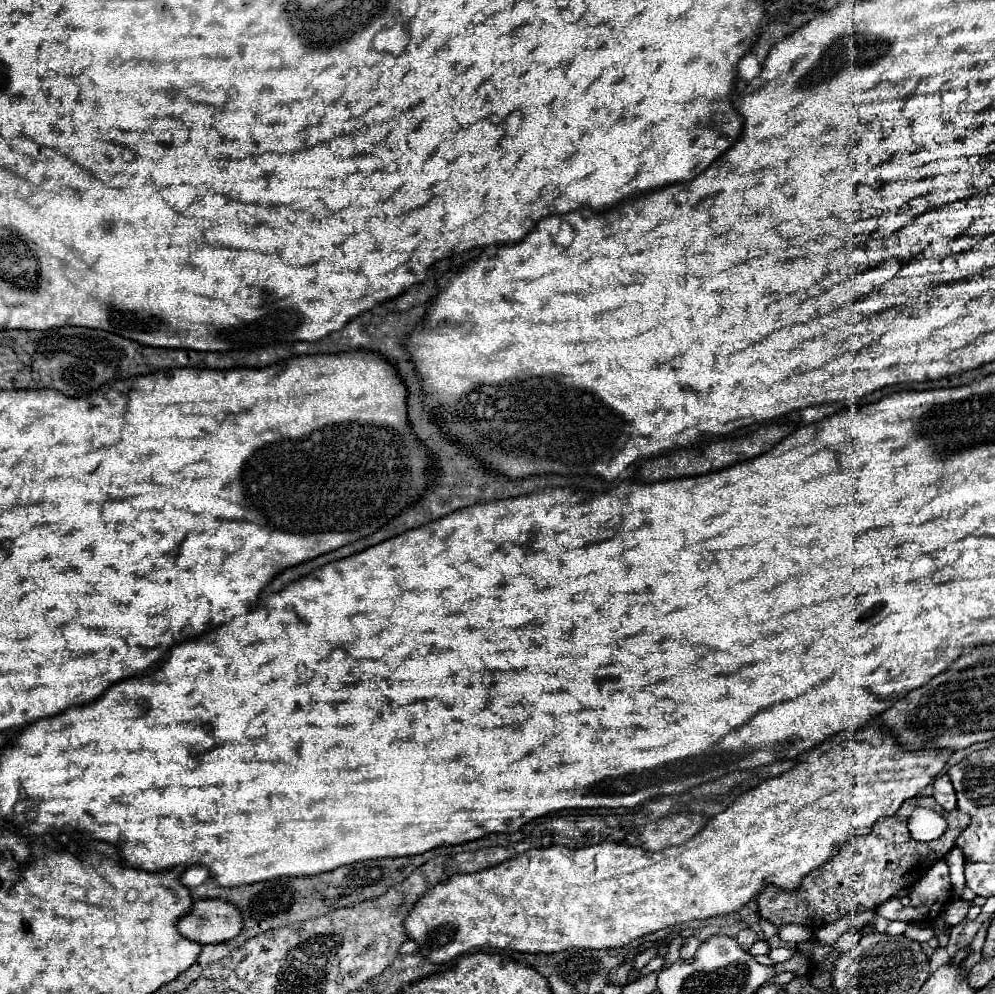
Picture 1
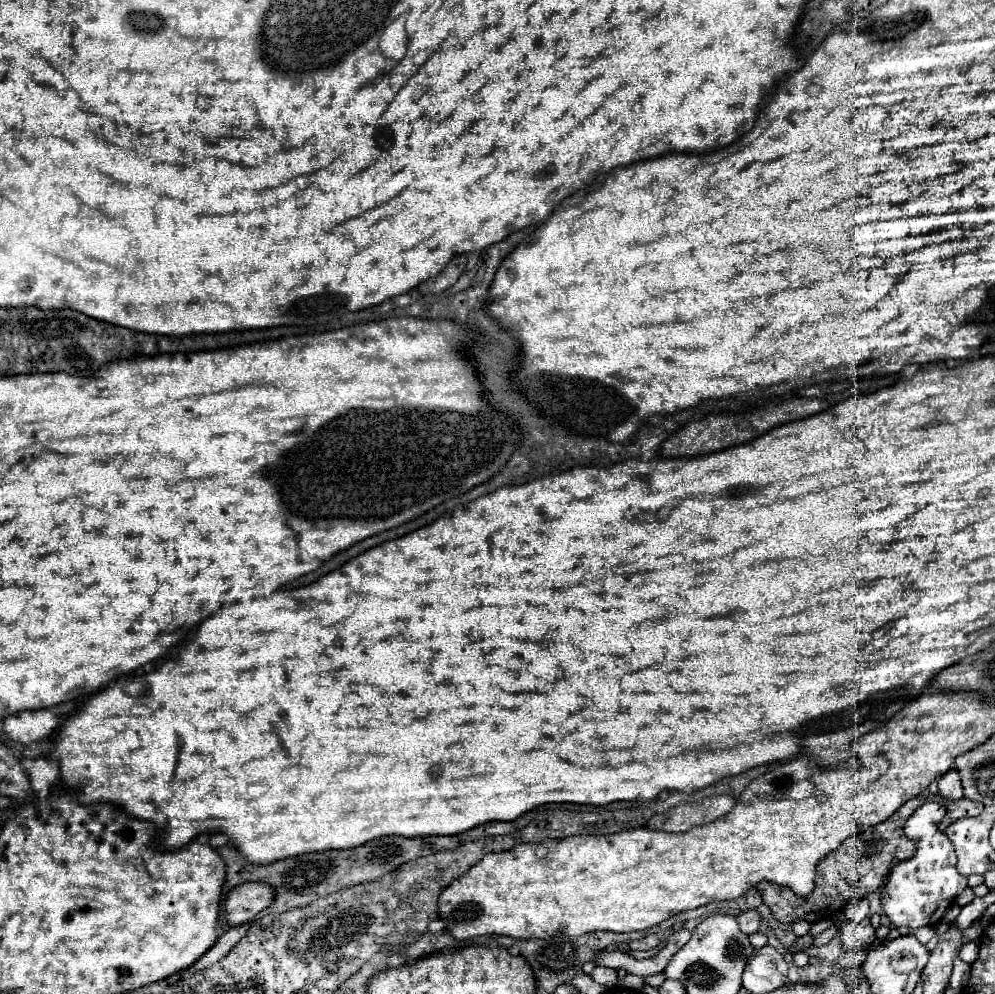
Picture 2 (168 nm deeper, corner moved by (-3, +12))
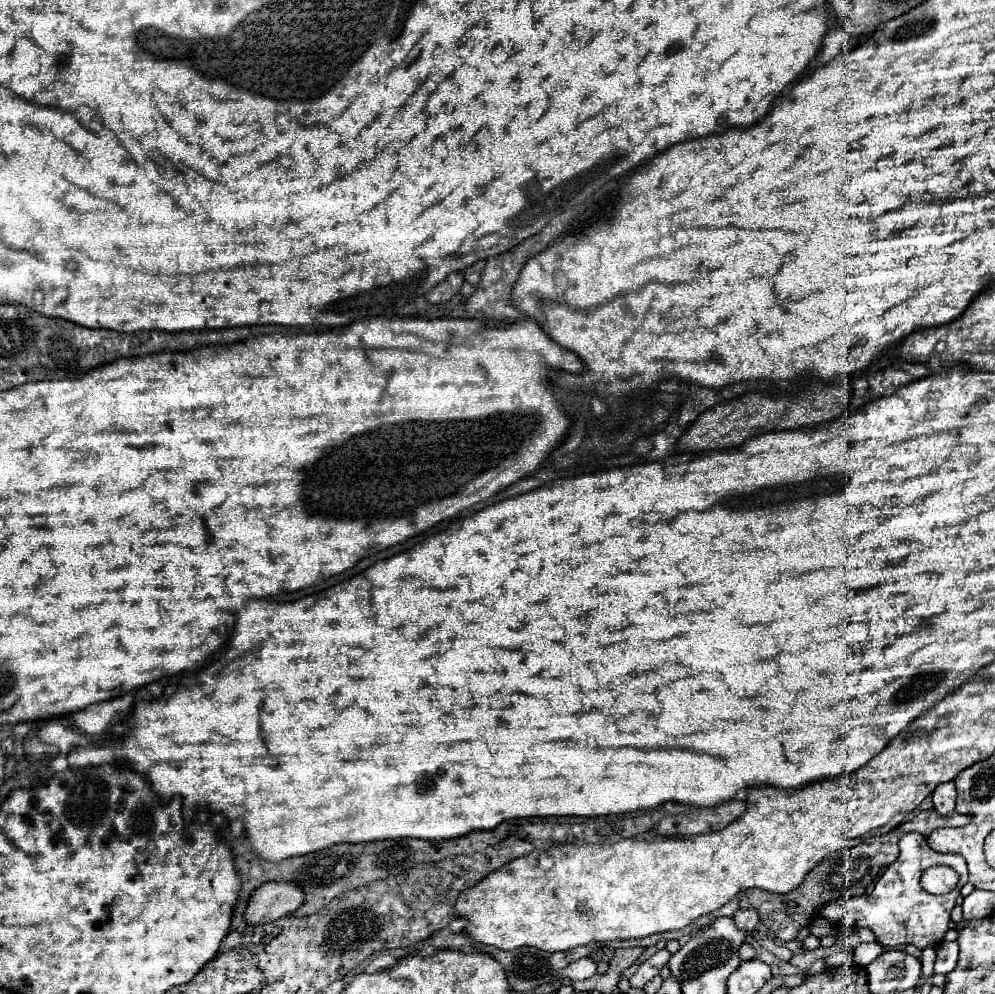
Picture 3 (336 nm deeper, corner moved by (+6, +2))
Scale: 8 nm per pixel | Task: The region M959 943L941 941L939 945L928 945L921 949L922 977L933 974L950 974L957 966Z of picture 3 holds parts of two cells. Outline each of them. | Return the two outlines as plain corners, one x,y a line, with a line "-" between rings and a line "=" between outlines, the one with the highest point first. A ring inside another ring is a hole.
941,941
936,945
934,974
950,974
957,966
959,950
959,943
956,941
=
928,945
921,949
922,977
931,977
934,974
936,960
936,945

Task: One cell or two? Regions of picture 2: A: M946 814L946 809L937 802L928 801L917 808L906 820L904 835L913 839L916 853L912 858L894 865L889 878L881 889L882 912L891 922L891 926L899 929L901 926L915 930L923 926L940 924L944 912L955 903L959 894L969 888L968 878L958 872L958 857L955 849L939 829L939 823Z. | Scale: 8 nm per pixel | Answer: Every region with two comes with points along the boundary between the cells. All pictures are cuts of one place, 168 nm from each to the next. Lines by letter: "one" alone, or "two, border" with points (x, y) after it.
A: one

